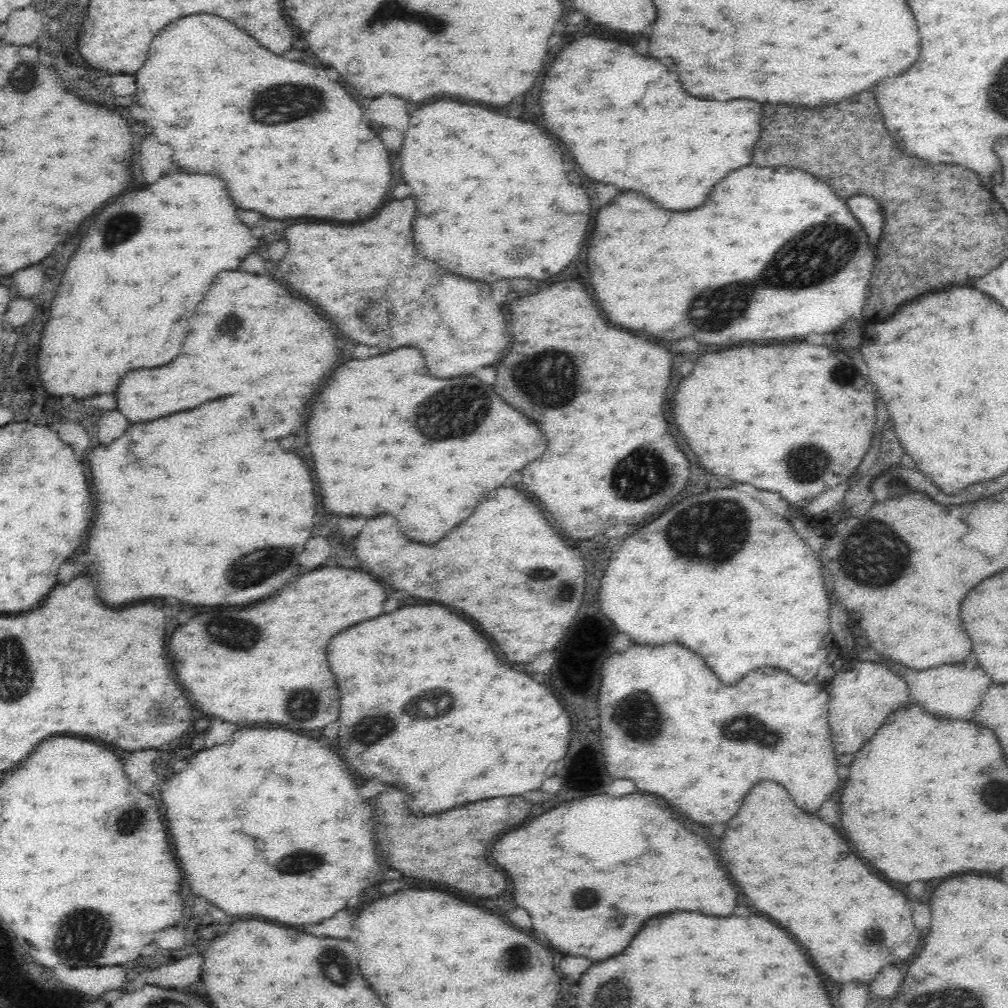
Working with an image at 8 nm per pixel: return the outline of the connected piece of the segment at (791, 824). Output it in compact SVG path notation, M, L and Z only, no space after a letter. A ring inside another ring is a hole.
M770 780L756 784L738 814L728 822L726 836L728 838L720 842L720 858L736 886L742 888L762 914L794 934L800 946L806 948L808 956L812 956L818 970L834 984L870 984L884 966L908 960L918 950L922 932L916 930L912 910L902 892L870 874L862 860L856 858L848 844L838 836L838 830L824 824L818 816L804 814L780 784Z

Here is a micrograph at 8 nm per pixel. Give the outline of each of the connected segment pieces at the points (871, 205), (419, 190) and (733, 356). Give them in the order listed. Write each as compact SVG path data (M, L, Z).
M852 196L848 198L848 208L852 210L852 214L858 218L858 222L862 224L862 228L868 235L869 242L873 246L877 246L884 230L884 212L880 209L880 205L876 204L876 200L871 196Z
M436 100L412 114L400 162L402 178L414 190L418 204L414 218L416 248L464 278L484 282L502 278L546 280L578 256L592 228L586 190L570 184L560 146L532 122L508 118L482 106Z
M798 342L798 344L772 344L772 346L740 346L740 348L730 348L722 352L708 352L702 354L694 366L694 372L686 376L676 390L674 396L674 418L678 424L678 430L686 438L688 446L692 448L694 454L698 454L698 460L704 464L704 468L714 470L712 474L716 476L728 476L734 482L746 482L752 484L754 488L778 492L784 500L788 500L792 506L806 508L810 500L814 500L818 494L842 484L848 480L854 470L858 468L860 460L870 448L872 442L872 432L876 424L876 404L874 404L874 394L866 390L866 380L864 376L856 370L848 354L834 352L826 346L812 346L808 342Z

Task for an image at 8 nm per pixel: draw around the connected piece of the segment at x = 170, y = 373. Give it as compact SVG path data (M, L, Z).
M242 270L220 272L216 274L216 280L212 282L208 294L198 304L194 316L188 322L190 330L184 338L178 358L174 358L166 366L128 372L124 378L120 378L120 388L116 390L118 410L130 422L146 422L180 410L196 408L200 404L206 404L208 400L228 400L228 396L240 396L240 400L244 400L244 404L252 408L252 420L256 420L256 428L260 428L260 436L264 436L264 440L280 444L280 438L292 434L298 438L303 409L305 408L306 418L310 418L312 412L311 405L305 405L316 390L315 386L320 386L326 374L330 374L336 358L344 358L346 362L344 354L349 358L353 356L352 351L344 351L344 345L339 348L334 344L336 340L342 339L341 342L344 342L344 332L337 325L336 322L328 323L320 318L308 302L302 302L300 296L292 296L282 284L268 276L254 276Z

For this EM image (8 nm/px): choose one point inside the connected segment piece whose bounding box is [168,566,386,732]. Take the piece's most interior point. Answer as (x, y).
(242, 665)

